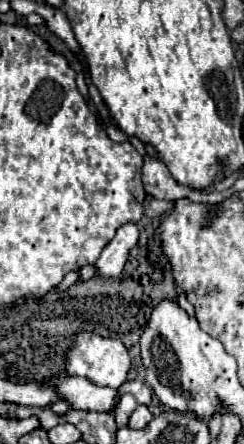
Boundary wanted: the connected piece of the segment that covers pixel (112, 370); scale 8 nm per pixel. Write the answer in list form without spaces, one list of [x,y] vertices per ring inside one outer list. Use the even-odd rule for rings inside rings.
[[[79,334],[79,338],[73,340],[73,348],[67,352],[65,358],[67,376],[85,376],[97,386],[107,386],[107,388],[119,388],[125,382],[129,366],[131,360],[123,342],[119,342],[117,338],[99,338],[97,334]]]

